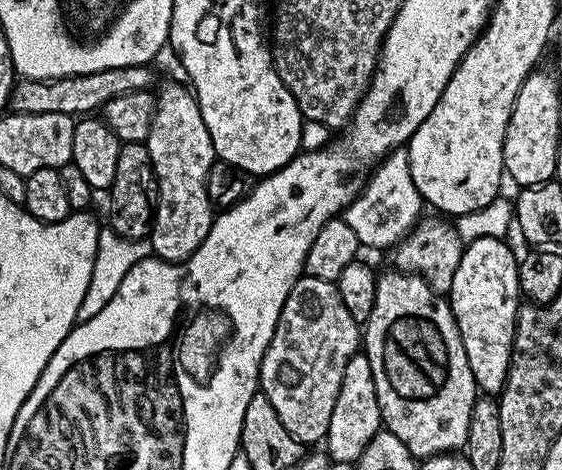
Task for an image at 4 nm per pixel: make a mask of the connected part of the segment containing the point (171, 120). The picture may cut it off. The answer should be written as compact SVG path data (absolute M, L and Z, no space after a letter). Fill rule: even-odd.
M171 82L163 91L158 91L155 116L145 143L159 185L155 220L149 235L151 249L154 257L176 264L186 263L187 258L201 248L205 236L209 236L213 207L207 198L207 177L209 168L217 160L199 101L186 85L183 86Z

